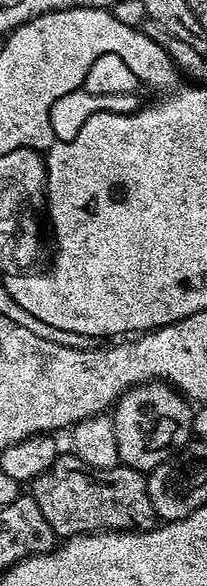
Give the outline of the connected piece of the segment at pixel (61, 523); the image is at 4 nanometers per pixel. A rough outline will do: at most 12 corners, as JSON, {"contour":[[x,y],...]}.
{"contour":[[61,454],[29,494],[56,537],[156,527],[147,476]]}

